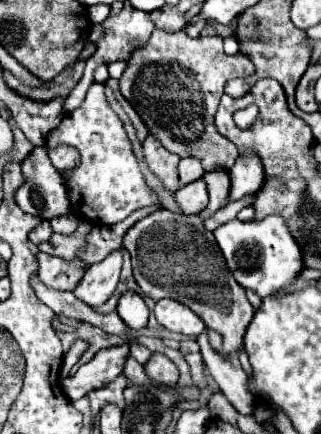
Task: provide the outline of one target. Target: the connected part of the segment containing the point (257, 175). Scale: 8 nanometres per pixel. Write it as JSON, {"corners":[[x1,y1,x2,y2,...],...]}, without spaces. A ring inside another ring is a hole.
{"corners":[[247,152,243,156,239,154,239,158,235,160,229,174,231,174,231,182,233,182,231,194,229,194,231,202,239,200,247,194,255,194,263,184,263,164,259,164,259,156,255,152],[237,180,241,182,239,186,235,184]]}

